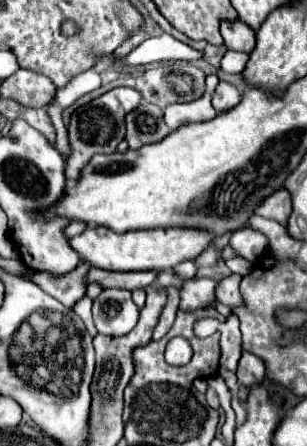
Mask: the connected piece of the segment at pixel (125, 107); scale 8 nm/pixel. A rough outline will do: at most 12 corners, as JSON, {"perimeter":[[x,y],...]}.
{"perimeter":[[114,88],[70,122],[76,182],[96,154],[114,154],[124,118],[142,104],[136,88]]}

